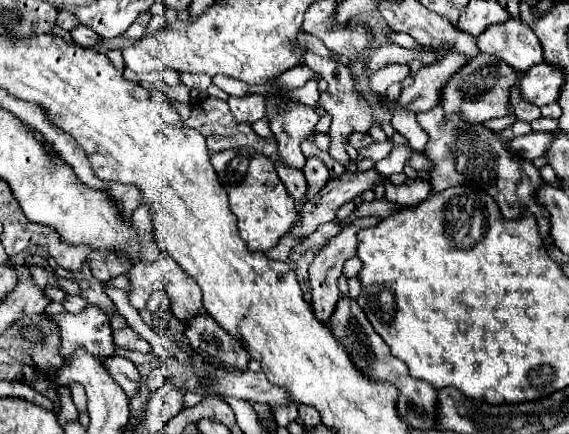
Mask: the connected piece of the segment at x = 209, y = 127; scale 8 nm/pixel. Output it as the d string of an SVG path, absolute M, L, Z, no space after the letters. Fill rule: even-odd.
M207 97L207 99L203 99L199 105L195 105L195 107L191 109L189 119L185 119L185 127L197 129L197 131L207 139L207 149L209 149L211 153L227 151L227 149L237 149L237 147L249 145L249 147L253 147L257 153L261 153L261 155L265 155L265 157L269 157L269 159L275 159L275 155L277 155L277 141L275 141L275 139L269 139L269 141L267 141L267 139L261 139L261 137L251 129L249 123L237 123L237 121L233 119L233 115L231 115L227 103L221 101L221 99L217 99L217 97Z

